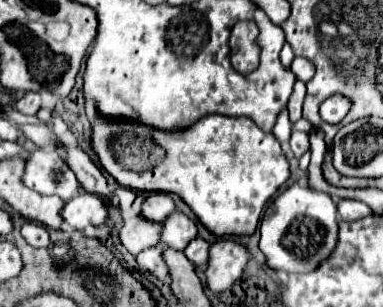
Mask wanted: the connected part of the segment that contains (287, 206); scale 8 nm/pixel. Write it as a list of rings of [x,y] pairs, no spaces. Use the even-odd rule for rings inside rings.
[[[293,182],[265,210],[261,220],[261,252],[275,270],[309,272],[335,248],[337,230],[337,206],[331,196]]]

